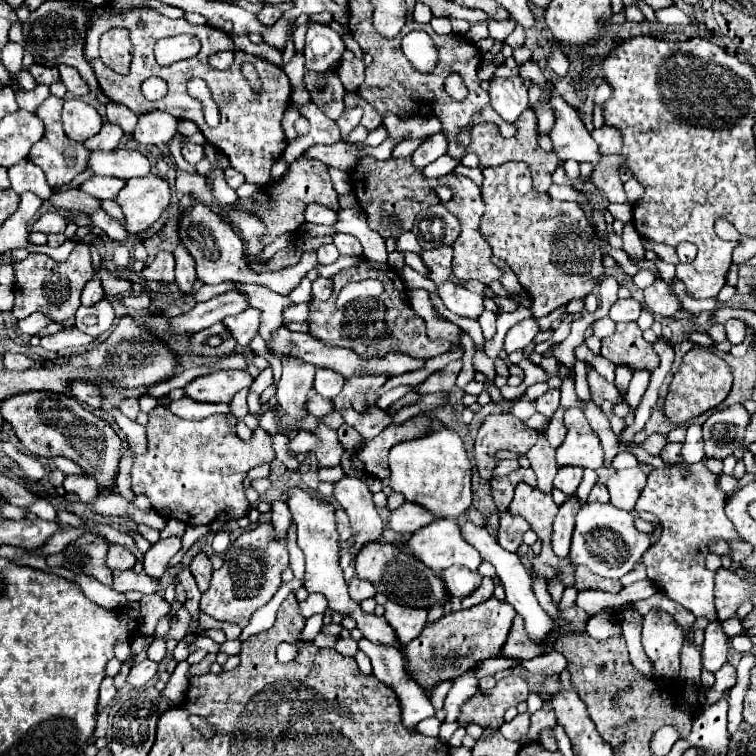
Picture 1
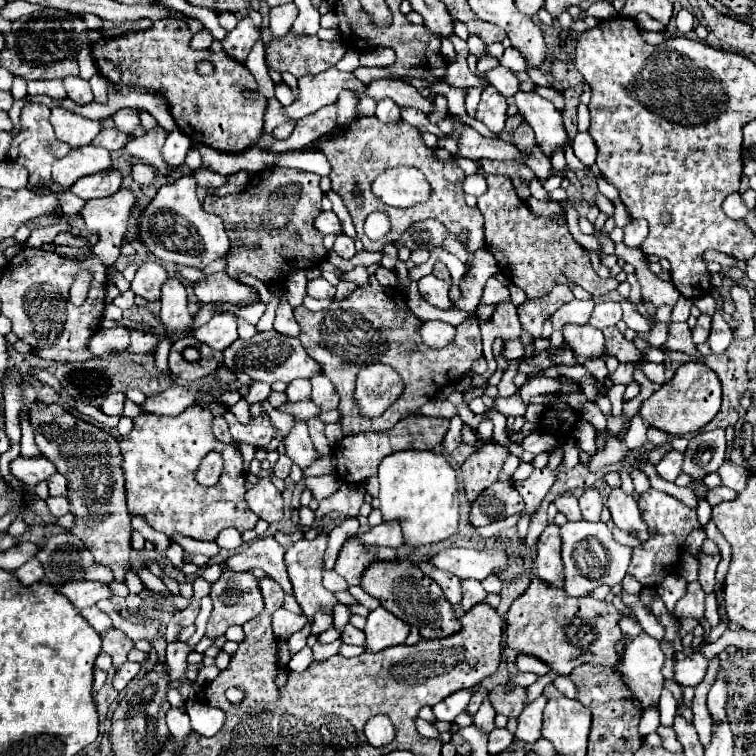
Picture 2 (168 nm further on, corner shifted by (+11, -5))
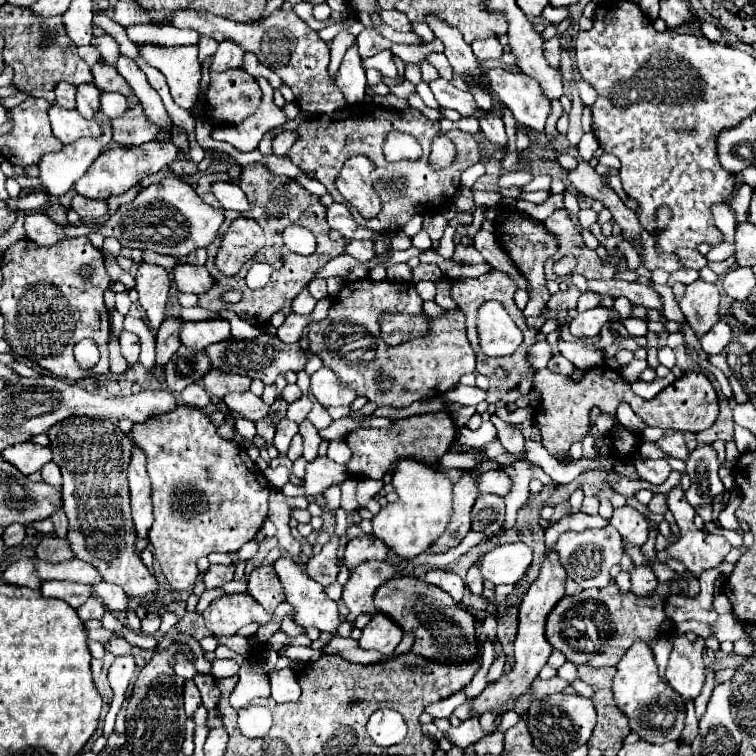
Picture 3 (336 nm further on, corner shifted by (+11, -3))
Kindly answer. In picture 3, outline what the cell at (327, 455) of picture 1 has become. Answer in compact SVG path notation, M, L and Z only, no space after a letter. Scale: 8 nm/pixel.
M308 392L308 398L312 400L312 410L310 410L310 414L308 414L308 420L318 428L318 430L322 430L322 428L328 428L330 424L332 424L332 418L330 418L330 414L326 412L326 408L314 398L314 394L312 392Z

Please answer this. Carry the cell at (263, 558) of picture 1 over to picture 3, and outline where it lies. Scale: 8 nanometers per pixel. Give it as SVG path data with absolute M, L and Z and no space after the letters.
M230 594L214 600L204 616L206 628L214 636L234 636L250 622L270 622L270 614L250 594Z

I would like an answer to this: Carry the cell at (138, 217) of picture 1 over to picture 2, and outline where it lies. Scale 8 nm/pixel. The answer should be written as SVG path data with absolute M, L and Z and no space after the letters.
M120 188L116 194L106 198L88 200L82 208L82 218L88 232L96 234L100 240L92 252L110 266L120 256L120 246L128 232L128 216L136 204L136 194L128 188Z

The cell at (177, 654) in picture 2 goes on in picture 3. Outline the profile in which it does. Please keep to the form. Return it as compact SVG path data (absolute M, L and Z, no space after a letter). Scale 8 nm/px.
M186 682L186 686L184 686L184 708L186 708L186 716L192 718L194 712L196 712L196 708L200 704L202 704L202 700L200 700L200 692L198 692L196 684L194 682Z

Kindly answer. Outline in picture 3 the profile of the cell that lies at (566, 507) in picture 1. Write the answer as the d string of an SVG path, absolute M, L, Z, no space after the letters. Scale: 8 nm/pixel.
M552 552L550 556L546 556L546 560L544 560L544 564L540 568L540 578L530 586L526 598L520 604L520 614L518 614L520 624L518 624L518 636L514 640L514 656L516 656L514 668L510 672L502 674L500 680L496 680L490 686L486 686L484 692L472 700L472 710L476 712L476 716L482 716L488 710L496 712L496 714L506 712L506 702L508 700L518 700L522 694L526 694L528 688L530 688L530 684L536 680L538 672L548 662L548 656L552 654L554 648L546 640L544 626L546 626L546 616L550 614L550 610L566 594L564 592L564 578L566 578L564 568L560 568L560 564L556 560L556 552Z

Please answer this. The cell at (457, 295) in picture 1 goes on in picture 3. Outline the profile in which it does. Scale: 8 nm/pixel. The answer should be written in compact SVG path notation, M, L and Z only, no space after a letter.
M418 282L416 292L422 300L434 300L436 296L436 284L434 282Z

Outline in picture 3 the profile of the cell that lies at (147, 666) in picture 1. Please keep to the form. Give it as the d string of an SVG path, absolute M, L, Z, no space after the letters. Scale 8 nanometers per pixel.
M118 656L112 662L110 670L108 670L108 680L110 680L110 686L113 690L113 700L104 720L103 735L106 738L114 730L116 716L122 707L122 702L124 702L124 694L130 686L132 674L134 674L134 658L132 656Z

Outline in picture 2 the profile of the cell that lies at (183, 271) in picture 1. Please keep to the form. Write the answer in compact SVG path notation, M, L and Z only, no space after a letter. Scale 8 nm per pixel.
M168 278L162 286L160 302L162 302L160 318L162 318L170 338L176 340L176 338L186 336L190 320L192 320L190 312L186 310L186 304L188 304L186 286L176 278Z

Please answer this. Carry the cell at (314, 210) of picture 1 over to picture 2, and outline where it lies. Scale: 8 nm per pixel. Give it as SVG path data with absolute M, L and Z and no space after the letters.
M322 212L316 220L314 220L314 228L318 232L324 232L324 234L338 234L342 228L340 228L340 220L334 212Z

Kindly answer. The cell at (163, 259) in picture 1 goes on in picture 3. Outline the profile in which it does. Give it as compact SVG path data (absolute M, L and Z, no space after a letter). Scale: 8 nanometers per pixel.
M140 264L136 274L136 290L140 294L140 304L146 310L148 326L158 332L164 320L164 306L170 290L168 272L156 264Z

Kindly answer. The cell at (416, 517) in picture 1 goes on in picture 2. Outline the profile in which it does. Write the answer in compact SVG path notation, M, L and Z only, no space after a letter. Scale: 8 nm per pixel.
M398 520L382 522L370 528L366 534L360 534L360 540L364 544L378 544L378 546L390 546L390 548L398 548L400 544L404 544L404 536Z

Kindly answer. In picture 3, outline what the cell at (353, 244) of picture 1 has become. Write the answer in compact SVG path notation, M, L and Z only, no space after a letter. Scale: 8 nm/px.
M352 240L348 242L348 250L346 254L354 256L356 260L360 262L368 262L376 256L376 250L374 250L374 242L362 242L362 240Z

